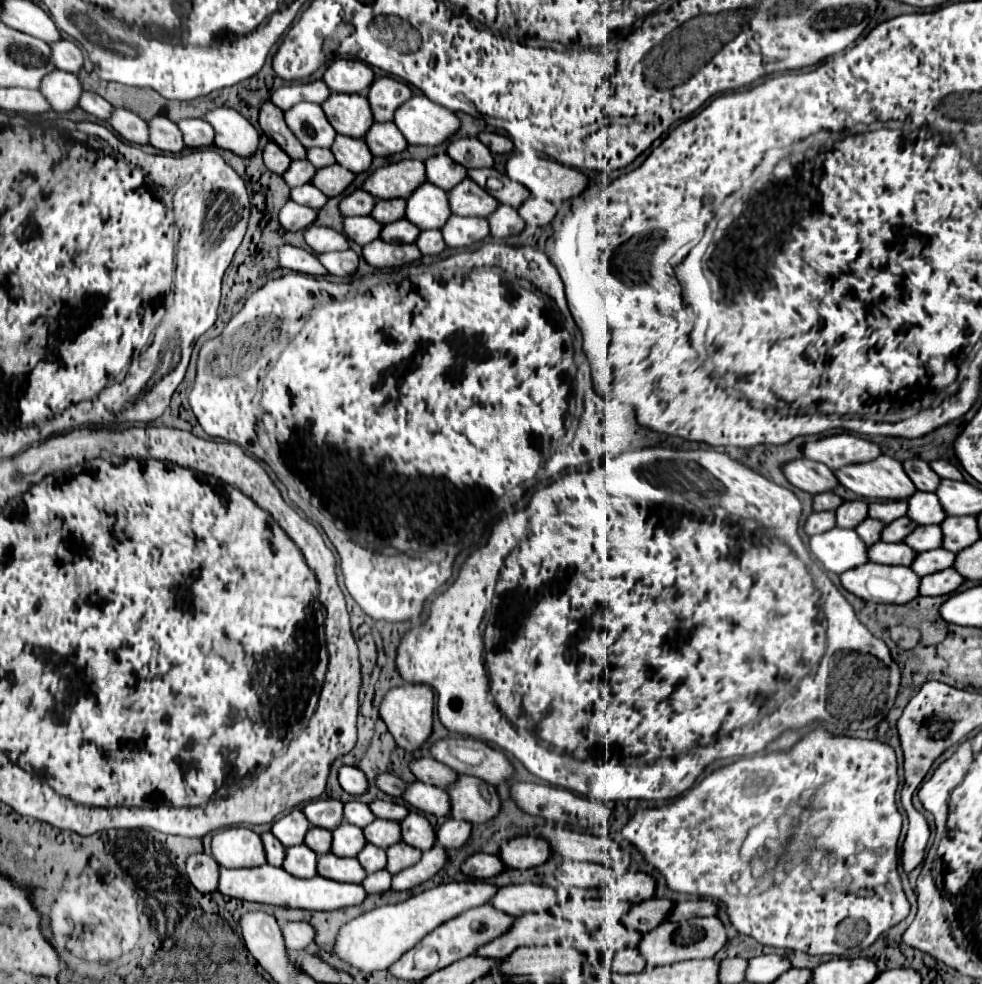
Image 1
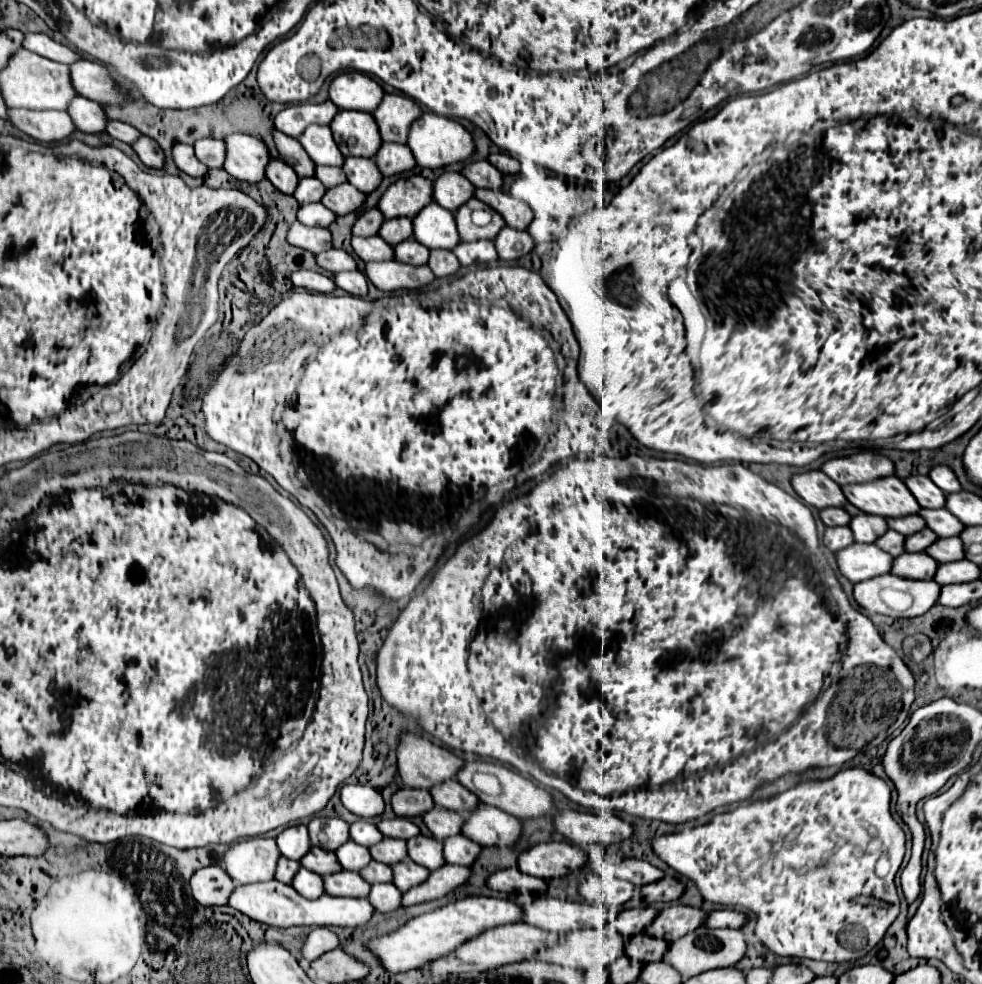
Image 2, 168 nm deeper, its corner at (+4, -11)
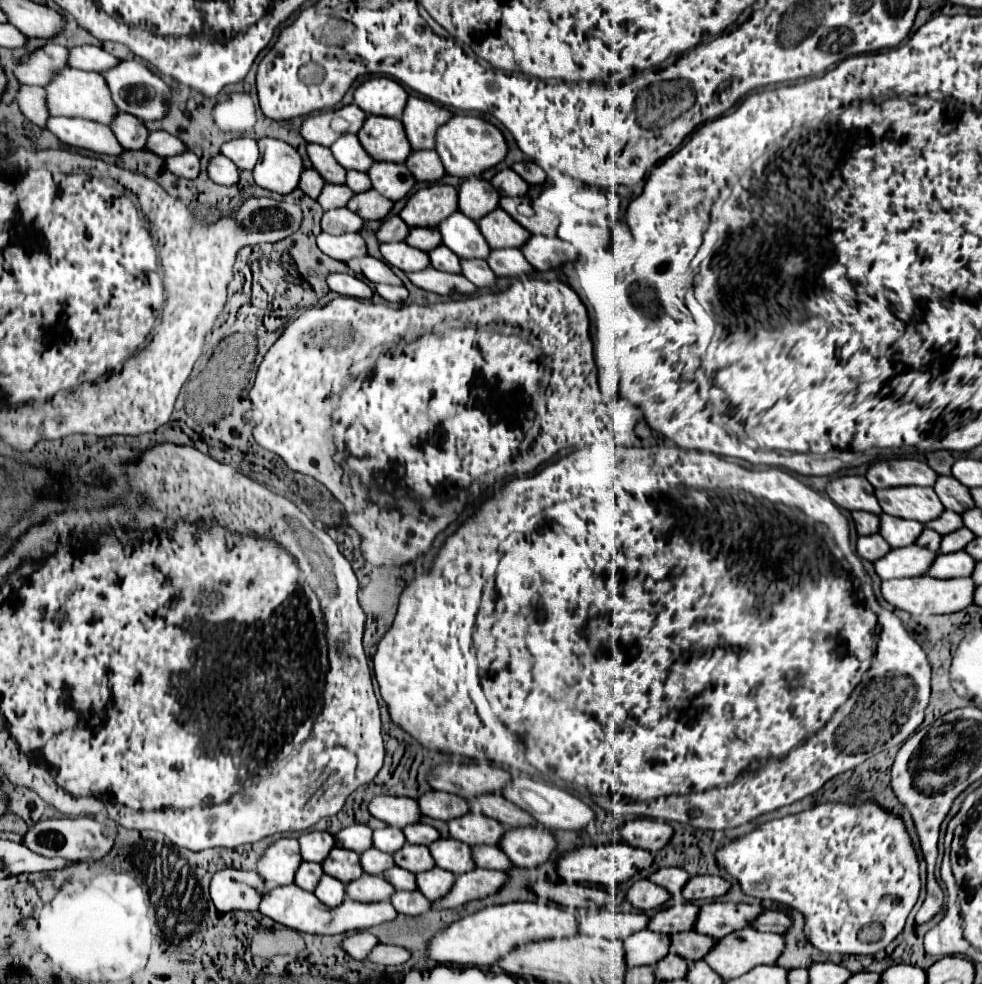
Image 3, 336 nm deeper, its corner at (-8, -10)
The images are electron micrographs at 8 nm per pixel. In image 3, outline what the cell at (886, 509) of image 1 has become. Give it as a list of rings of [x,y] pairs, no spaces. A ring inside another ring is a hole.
[[[944,510],[942,516],[938,516],[936,520],[930,520],[930,522],[924,524],[924,526],[936,530],[938,534],[950,534],[950,532],[962,528],[962,524],[960,524],[960,516],[954,514],[954,512],[948,512],[948,510]]]

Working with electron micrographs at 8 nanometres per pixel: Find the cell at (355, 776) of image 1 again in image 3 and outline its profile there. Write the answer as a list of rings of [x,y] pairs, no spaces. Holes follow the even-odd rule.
[[[374,796],[368,804],[368,810],[374,818],[404,828],[406,824],[414,824],[420,818],[420,810],[416,808],[416,800],[412,798],[396,798],[396,796]]]

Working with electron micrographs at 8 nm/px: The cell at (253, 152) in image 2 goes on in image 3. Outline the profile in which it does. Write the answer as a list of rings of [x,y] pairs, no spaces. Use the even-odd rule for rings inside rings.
[[[274,138],[258,140],[258,148],[260,160],[252,170],[254,182],[270,192],[292,192],[298,186],[300,172],[304,170],[300,154],[290,144]]]

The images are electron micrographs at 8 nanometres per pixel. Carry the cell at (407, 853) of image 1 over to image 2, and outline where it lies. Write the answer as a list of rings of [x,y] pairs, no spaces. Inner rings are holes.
[[[406,859],[406,861],[398,863],[398,865],[394,865],[392,871],[394,871],[394,885],[396,885],[402,893],[406,893],[408,889],[412,889],[412,885],[424,883],[424,877],[428,877],[428,873],[430,873],[428,869],[420,867],[420,865],[414,863],[412,859]]]

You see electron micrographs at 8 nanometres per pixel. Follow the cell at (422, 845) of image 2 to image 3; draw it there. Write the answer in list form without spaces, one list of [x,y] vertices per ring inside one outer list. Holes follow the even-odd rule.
[[[440,838],[428,848],[436,866],[440,866],[442,870],[456,874],[456,872],[468,872],[468,868],[474,868],[470,846],[466,846],[464,842],[456,842],[454,838],[446,838],[446,840]]]

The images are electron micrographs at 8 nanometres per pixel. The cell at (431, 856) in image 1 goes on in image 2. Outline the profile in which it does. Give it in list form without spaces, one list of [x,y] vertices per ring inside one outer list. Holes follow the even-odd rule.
[[[444,865],[436,871],[430,873],[430,877],[410,889],[408,893],[404,893],[402,897],[402,905],[404,907],[412,907],[412,905],[420,905],[420,903],[426,903],[426,901],[434,901],[434,899],[440,899],[444,895],[448,895],[450,891],[454,891],[456,887],[464,885],[472,875],[472,869],[470,867],[460,867],[460,865]]]

